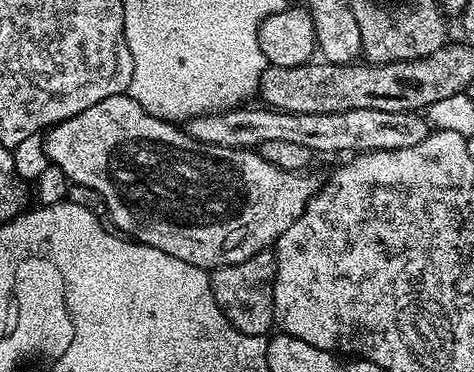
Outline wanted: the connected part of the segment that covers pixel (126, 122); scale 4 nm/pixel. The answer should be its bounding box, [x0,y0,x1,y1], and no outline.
[43,94,318,270]

